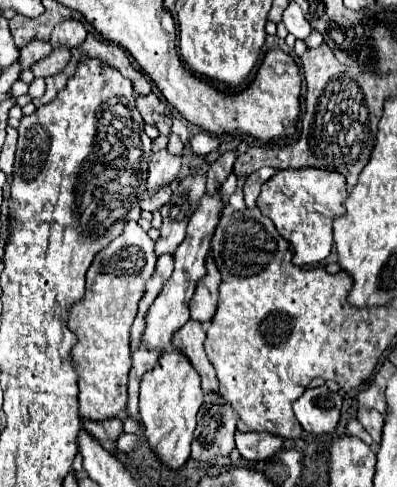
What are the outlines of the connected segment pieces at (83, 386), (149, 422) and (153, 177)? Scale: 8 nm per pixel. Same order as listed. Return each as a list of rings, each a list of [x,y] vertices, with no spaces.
[[[125,223],[123,233],[113,239],[91,263],[87,271],[87,291],[81,301],[77,301],[71,307],[69,317],[69,329],[77,335],[77,345],[73,347],[73,359],[77,361],[77,375],[79,375],[79,415],[93,421],[105,421],[115,419],[127,409],[127,373],[131,369],[131,343],[129,343],[129,331],[137,315],[139,299],[145,295],[145,283],[149,281],[149,275],[153,275],[153,267],[157,265],[157,253],[155,253],[155,241],[149,239],[149,235],[135,223]]]
[[[177,347],[165,351],[157,361],[157,367],[143,375],[139,395],[141,423],[145,425],[143,439],[171,469],[179,469],[189,459],[191,451],[189,445],[193,441],[195,431],[195,415],[201,409],[201,403],[203,403],[201,377],[197,375],[195,367],[189,363],[185,353],[179,351]]]
[[[167,149],[153,151],[149,157],[149,179],[147,179],[147,191],[157,193],[165,187],[169,187],[181,169],[181,159],[171,155]]]

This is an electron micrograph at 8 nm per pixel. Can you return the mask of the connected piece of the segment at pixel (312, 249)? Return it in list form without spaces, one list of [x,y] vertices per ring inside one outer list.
[[[283,169],[261,187],[257,207],[295,249],[293,263],[305,267],[321,263],[331,253],[331,225],[335,217],[345,215],[345,199],[347,183],[341,173],[327,169]]]

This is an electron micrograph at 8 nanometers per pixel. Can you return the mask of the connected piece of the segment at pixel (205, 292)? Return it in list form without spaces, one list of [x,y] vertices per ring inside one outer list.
[[[211,253],[205,261],[205,267],[207,267],[207,275],[197,283],[197,289],[191,299],[191,307],[189,307],[191,317],[201,323],[213,319],[215,309],[217,309],[217,299],[219,299],[219,285],[221,285],[221,273]]]

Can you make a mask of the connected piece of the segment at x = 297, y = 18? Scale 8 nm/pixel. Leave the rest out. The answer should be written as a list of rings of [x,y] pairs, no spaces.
[[[291,1],[291,5],[283,13],[283,23],[285,23],[287,31],[293,33],[297,39],[307,39],[313,33],[313,27],[303,17],[301,7],[297,7],[297,3],[293,3],[293,1]]]

